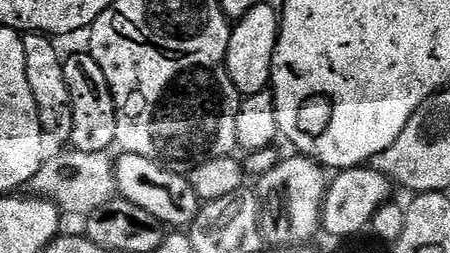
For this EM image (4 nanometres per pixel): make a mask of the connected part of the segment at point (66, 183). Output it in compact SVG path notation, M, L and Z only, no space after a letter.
M70 150L67 156L58 156L55 160L54 157L47 159L42 169L30 179L28 185L29 195L54 204L58 207L59 212L65 214L67 217L84 216L83 218L90 218L102 212L103 209L109 208L118 196L118 183L116 182L116 174L114 173L115 163L115 157L110 152L88 154L87 152Z

